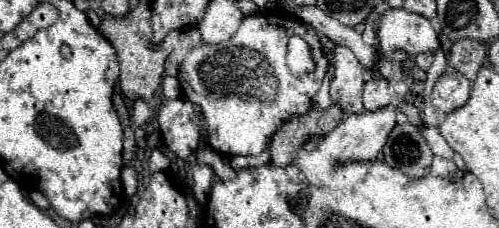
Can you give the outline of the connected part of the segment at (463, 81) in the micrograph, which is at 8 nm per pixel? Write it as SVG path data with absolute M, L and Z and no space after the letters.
M445 70L435 82L431 100L437 110L447 114L451 110L461 108L469 100L469 92L471 92L471 80L465 74L457 70Z

